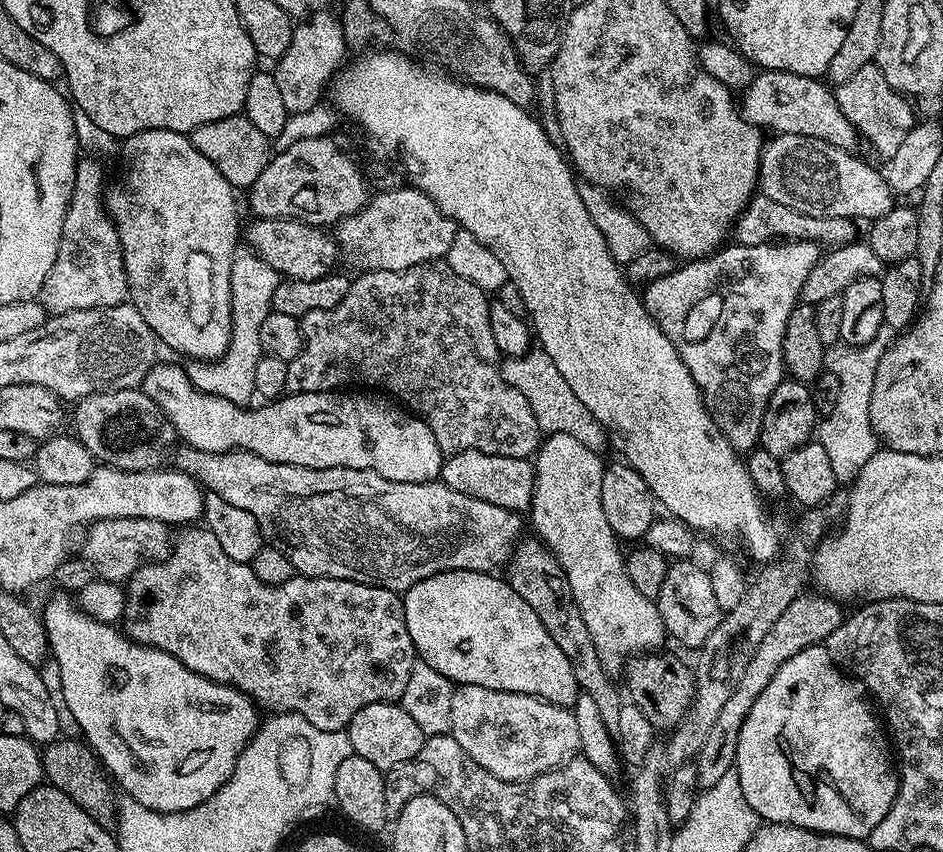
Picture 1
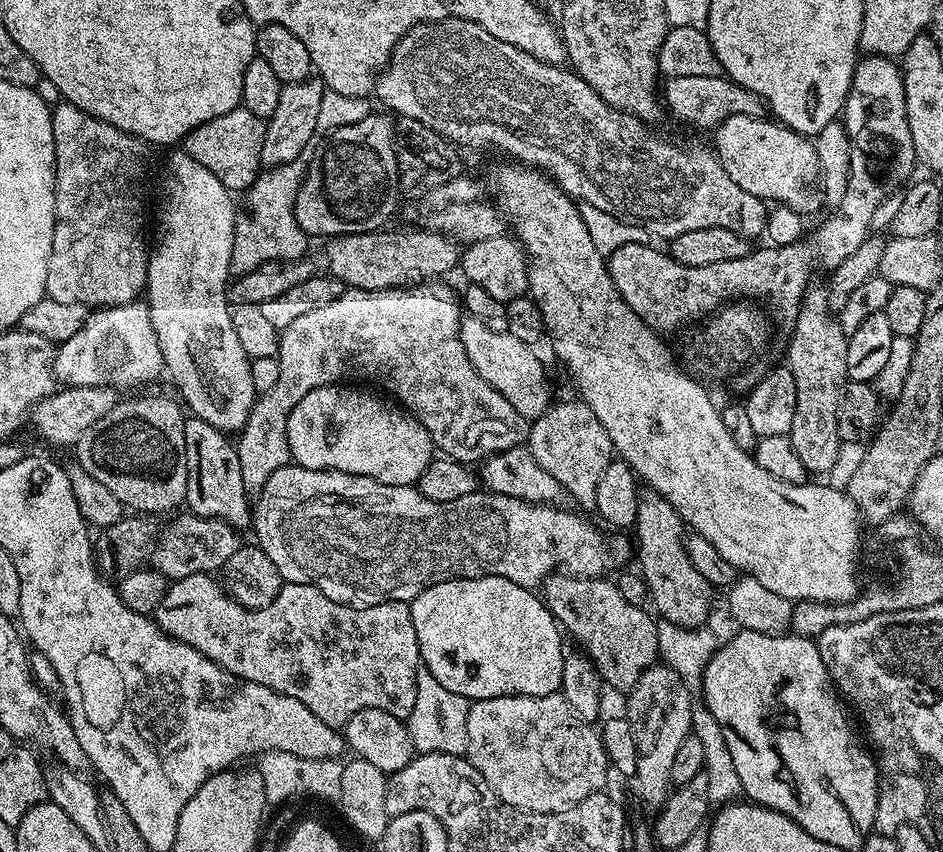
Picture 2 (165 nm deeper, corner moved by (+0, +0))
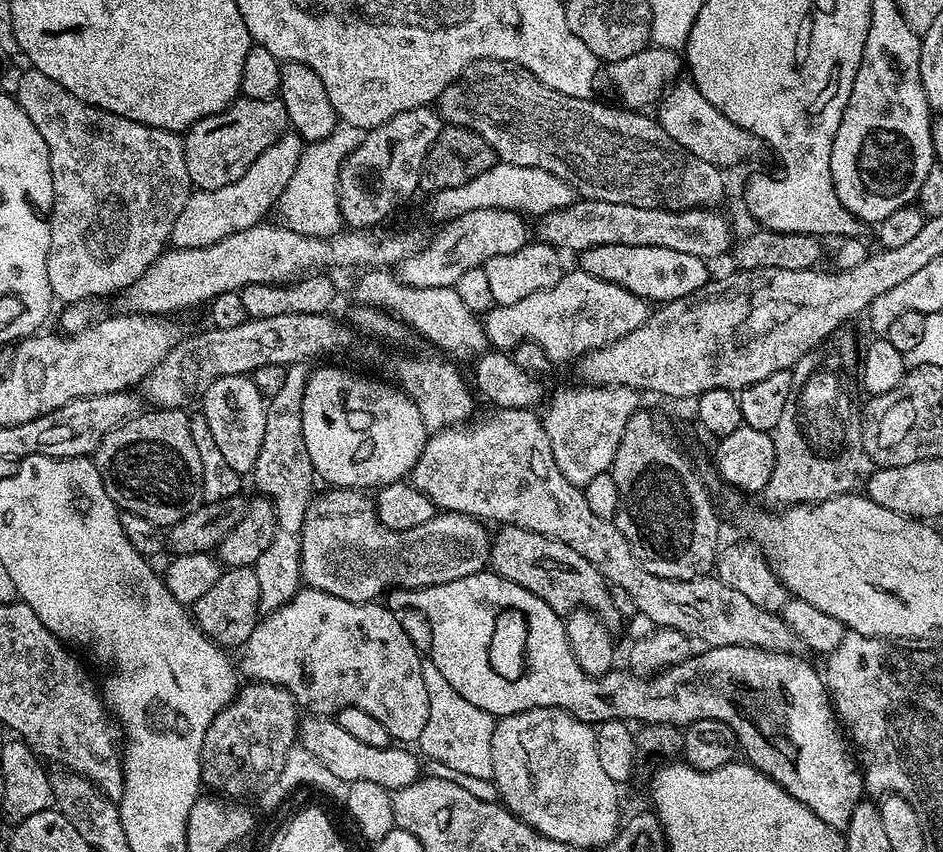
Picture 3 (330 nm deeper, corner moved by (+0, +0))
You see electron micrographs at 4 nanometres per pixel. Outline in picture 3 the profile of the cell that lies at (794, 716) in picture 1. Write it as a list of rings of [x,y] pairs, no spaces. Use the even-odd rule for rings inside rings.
[[[491,570],[470,574],[466,578],[458,578],[458,582],[446,582],[429,588],[405,589],[397,596],[399,596],[398,600],[402,607],[417,608],[428,619],[428,632],[432,635],[430,658],[434,662],[434,666],[438,666],[438,670],[442,670],[442,678],[446,678],[446,682],[450,682],[450,686],[454,686],[454,690],[458,690],[458,694],[462,694],[462,698],[466,698],[466,702],[478,706],[478,710],[486,710],[491,716],[499,718],[510,714],[518,714],[522,710],[530,710],[531,708],[560,708],[563,712],[568,712],[571,716],[579,720],[585,720],[587,724],[593,726],[599,726],[608,720],[623,720],[625,722],[640,720],[636,722],[687,726],[698,722],[700,719],[716,719],[718,722],[725,723],[734,732],[737,745],[742,749],[742,752],[748,755],[745,756],[747,763],[757,768],[762,774],[769,776],[774,782],[778,782],[778,786],[782,786],[782,790],[786,790],[786,794],[798,798],[798,802],[802,802],[807,808],[814,810],[814,814],[818,814],[818,818],[822,818],[822,822],[826,822],[832,828],[841,830],[847,828],[850,822],[850,814],[854,814],[854,806],[858,806],[860,801],[865,799],[864,778],[861,769],[858,767],[857,757],[850,751],[849,741],[834,715],[834,705],[828,694],[825,677],[821,673],[819,676],[812,669],[810,661],[799,660],[801,658],[799,655],[791,652],[767,652],[754,646],[705,647],[700,650],[704,652],[697,651],[680,664],[670,664],[663,672],[658,672],[655,676],[637,676],[631,670],[623,670],[624,672],[613,670],[607,672],[604,676],[587,676],[582,670],[582,666],[578,666],[578,662],[570,650],[570,642],[564,629],[565,621],[561,616],[554,610],[550,610],[550,606],[546,606],[546,602],[542,602],[542,598],[538,598],[530,590],[526,590],[506,578],[497,576]]]

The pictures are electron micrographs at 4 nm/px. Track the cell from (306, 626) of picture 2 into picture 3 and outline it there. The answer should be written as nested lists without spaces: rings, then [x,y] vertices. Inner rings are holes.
[[[301,587],[300,591],[294,594],[294,598],[290,603],[283,604],[281,608],[265,615],[257,623],[256,629],[252,631],[250,638],[246,638],[246,642],[242,646],[244,657],[241,658],[240,664],[238,660],[239,671],[243,675],[245,672],[249,681],[272,683],[277,684],[278,687],[284,687],[295,697],[296,703],[301,709],[306,710],[306,708],[309,708],[312,711],[309,713],[315,714],[320,718],[331,717],[343,708],[358,706],[358,710],[366,710],[366,714],[374,714],[374,718],[378,718],[378,722],[382,722],[382,726],[386,726],[386,730],[392,735],[393,741],[399,742],[404,746],[415,745],[420,739],[422,730],[426,730],[426,718],[430,718],[430,698],[426,694],[426,682],[422,682],[422,653],[416,649],[415,642],[408,637],[408,632],[404,629],[403,622],[390,609],[383,608],[382,605],[383,603],[380,602],[355,604],[346,598],[334,598],[334,594],[326,594],[317,588]]]

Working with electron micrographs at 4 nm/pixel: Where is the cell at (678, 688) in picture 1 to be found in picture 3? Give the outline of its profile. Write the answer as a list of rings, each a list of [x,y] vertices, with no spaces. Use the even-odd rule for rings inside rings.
[[[505,524],[495,530],[497,532],[492,536],[488,563],[497,576],[530,590],[561,618],[567,617],[569,612],[577,608],[586,608],[595,612],[609,626],[621,619],[611,601],[608,581],[596,569],[594,562],[586,562],[586,558],[582,558],[578,550],[570,550],[566,542],[551,540],[518,526]]]

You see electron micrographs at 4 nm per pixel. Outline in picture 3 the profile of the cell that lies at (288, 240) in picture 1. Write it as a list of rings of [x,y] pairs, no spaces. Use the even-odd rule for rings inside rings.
[[[470,210],[447,221],[441,228],[444,229],[429,244],[427,241],[395,265],[395,275],[403,284],[419,288],[451,288],[466,270],[483,268],[490,258],[498,254],[512,254],[530,242],[529,221],[520,213],[510,210]]]

